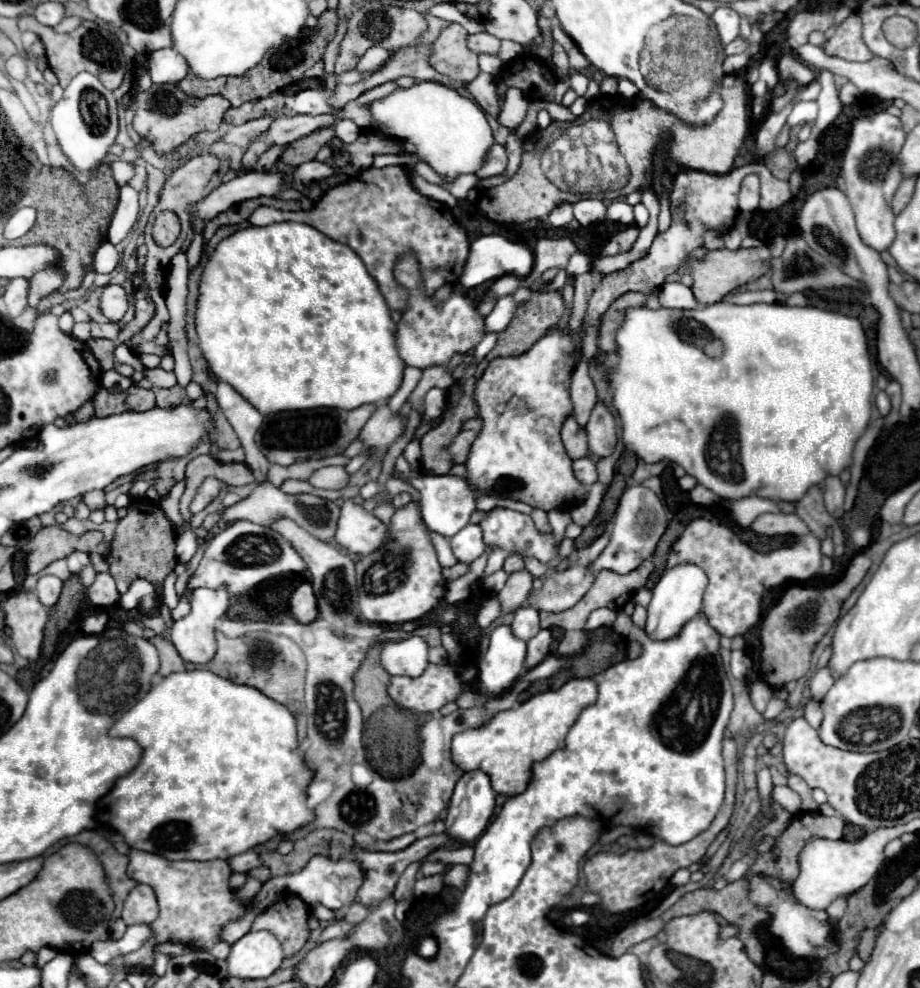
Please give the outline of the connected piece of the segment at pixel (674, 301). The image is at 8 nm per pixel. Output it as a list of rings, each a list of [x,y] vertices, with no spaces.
[[[680,281],[678,283],[664,283],[658,291],[658,299],[664,307],[670,307],[670,309],[694,309],[694,307],[698,307],[698,301],[696,301],[692,289]]]

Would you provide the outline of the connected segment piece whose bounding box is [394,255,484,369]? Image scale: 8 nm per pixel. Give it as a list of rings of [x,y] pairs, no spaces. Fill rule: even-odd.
[[[404,255],[398,261],[394,275],[398,283],[410,291],[408,309],[404,311],[396,329],[396,349],[406,365],[420,369],[444,365],[454,353],[466,353],[478,345],[478,341],[484,337],[484,319],[478,317],[476,307],[468,297],[452,293],[446,303],[436,303],[432,297],[426,297],[422,289],[422,275],[412,255]]]

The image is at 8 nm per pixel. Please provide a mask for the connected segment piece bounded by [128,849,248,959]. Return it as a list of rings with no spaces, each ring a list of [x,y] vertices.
[[[132,849],[128,863],[128,875],[138,881],[146,883],[154,889],[160,915],[156,921],[150,923],[154,929],[152,945],[174,941],[174,943],[188,943],[206,949],[210,955],[218,959],[226,959],[230,953],[230,945],[220,939],[222,929],[248,913],[248,905],[238,905],[234,901],[234,889],[230,887],[232,869],[228,861],[168,861],[162,855],[146,853]]]

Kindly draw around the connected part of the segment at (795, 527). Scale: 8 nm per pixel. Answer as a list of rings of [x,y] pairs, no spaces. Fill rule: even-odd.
[[[764,513],[754,523],[752,529],[760,535],[804,535],[808,533],[806,523],[794,513]]]

